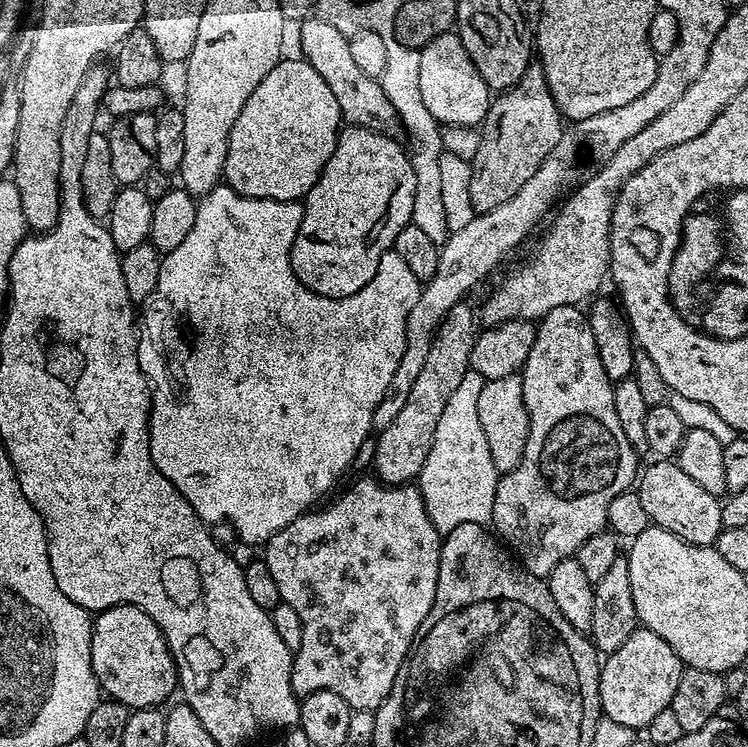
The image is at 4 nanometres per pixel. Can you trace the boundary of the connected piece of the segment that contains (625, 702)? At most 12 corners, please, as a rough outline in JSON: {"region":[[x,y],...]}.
{"region":[[637,626],[600,665],[601,713],[647,729],[685,667]]}

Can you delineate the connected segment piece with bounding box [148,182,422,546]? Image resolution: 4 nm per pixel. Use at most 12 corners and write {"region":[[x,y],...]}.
{"region":[[221,182],[159,295],[158,471],[263,546],[373,435],[422,282],[314,294],[304,213]]}

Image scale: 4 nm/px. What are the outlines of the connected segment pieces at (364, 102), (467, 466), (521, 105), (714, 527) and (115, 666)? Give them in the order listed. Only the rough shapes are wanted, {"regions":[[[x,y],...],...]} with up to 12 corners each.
{"regions":[[[319,16],[299,23],[301,55],[333,91],[343,121],[395,133],[379,80],[349,37]],[[469,370],[418,477],[441,534],[487,525],[501,473]],[[539,63],[489,103],[476,212],[514,198],[566,121]],[[671,459],[638,480],[649,521],[691,544],[715,545],[718,497]],[[133,604],[95,613],[101,689],[155,708],[178,688],[162,630]]]}

